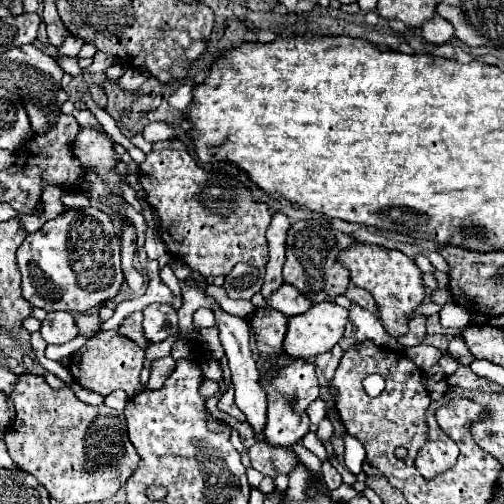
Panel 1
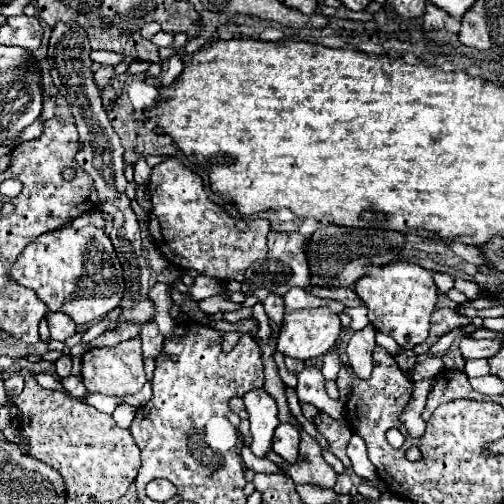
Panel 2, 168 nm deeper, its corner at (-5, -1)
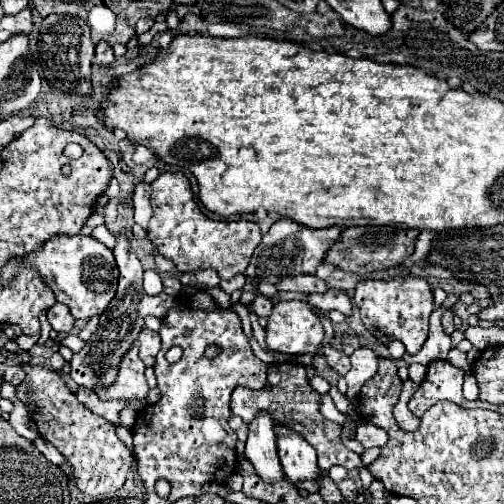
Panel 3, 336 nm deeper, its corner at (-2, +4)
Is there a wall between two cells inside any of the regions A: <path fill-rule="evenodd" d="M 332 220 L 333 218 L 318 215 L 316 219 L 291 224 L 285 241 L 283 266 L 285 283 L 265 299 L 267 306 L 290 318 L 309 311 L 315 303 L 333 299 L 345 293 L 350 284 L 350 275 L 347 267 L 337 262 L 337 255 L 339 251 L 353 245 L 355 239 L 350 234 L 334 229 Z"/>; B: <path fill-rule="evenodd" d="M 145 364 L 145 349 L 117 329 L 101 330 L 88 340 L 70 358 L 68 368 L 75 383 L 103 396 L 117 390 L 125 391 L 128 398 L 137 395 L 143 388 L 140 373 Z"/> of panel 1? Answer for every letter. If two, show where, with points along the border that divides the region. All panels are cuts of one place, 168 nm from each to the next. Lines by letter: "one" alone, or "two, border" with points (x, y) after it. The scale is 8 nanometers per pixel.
A: two, border (285, 282), (292, 284), (312, 304)
B: one

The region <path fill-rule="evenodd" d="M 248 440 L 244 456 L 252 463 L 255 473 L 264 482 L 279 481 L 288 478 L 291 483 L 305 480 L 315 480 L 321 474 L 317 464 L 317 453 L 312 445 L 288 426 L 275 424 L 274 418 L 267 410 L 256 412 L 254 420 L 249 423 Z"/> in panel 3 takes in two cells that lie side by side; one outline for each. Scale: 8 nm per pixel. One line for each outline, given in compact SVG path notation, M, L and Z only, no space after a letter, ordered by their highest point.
M267 410L256 412L254 420L249 423L244 456L264 482L285 478L278 458L274 426L274 418Z
M274 426L277 443L277 453L285 478L291 483L305 480L315 480L321 474L317 464L317 453L312 445L288 426Z

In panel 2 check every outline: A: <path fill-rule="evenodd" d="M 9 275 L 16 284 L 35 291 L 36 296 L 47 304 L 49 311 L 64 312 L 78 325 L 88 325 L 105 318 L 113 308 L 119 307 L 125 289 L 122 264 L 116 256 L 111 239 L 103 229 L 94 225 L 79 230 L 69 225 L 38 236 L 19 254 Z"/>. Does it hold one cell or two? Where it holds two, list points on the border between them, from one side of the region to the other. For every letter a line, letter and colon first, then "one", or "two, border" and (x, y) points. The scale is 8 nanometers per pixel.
A: one

